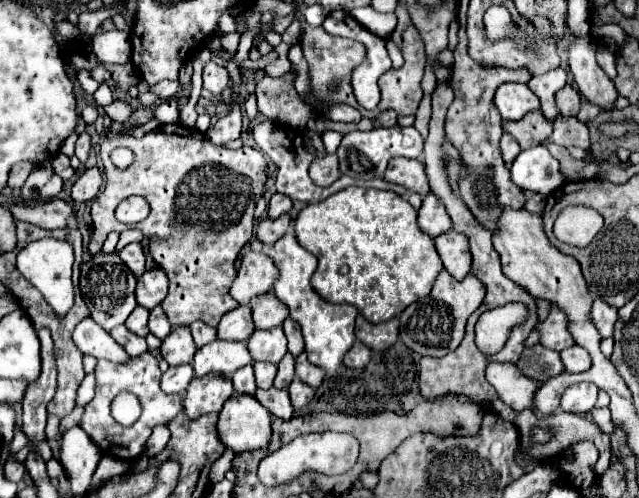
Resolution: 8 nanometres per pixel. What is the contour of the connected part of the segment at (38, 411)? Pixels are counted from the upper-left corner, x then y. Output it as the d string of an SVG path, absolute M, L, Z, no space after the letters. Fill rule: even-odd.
M39 329L37 335L39 335L39 341L41 341L43 371L41 371L41 377L37 379L37 385L31 385L25 391L25 397L21 401L21 409L23 409L21 429L27 435L27 439L29 439L27 445L31 449L45 441L45 421L47 421L45 407L57 391L57 367L55 367L51 331Z

